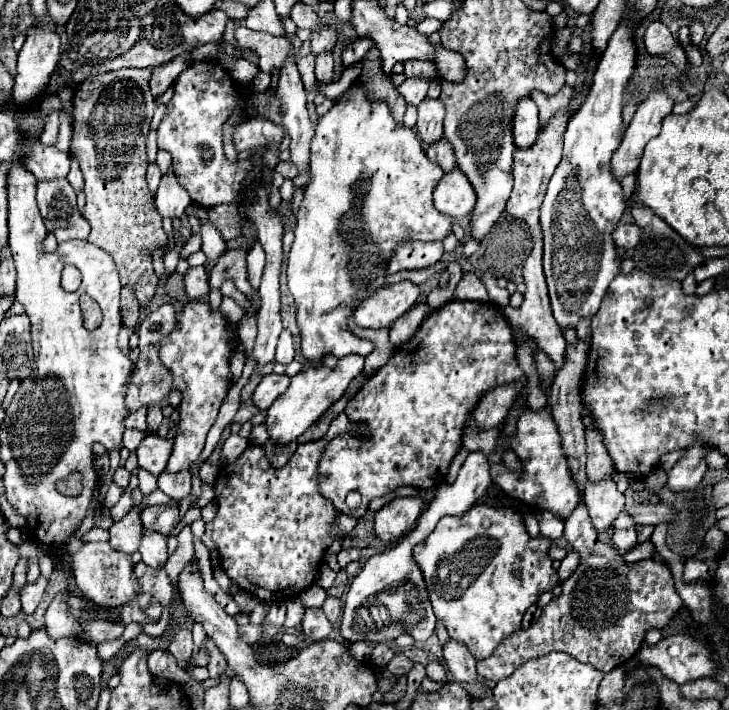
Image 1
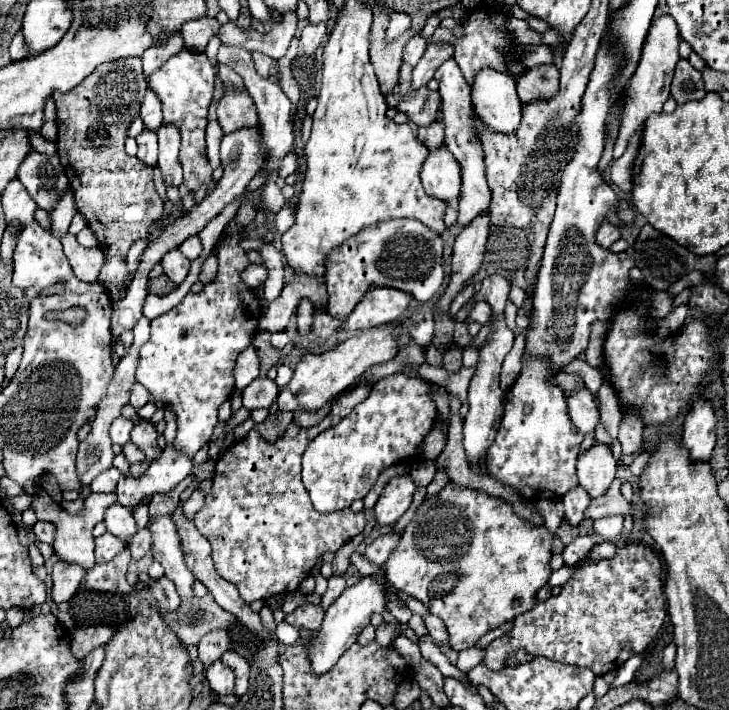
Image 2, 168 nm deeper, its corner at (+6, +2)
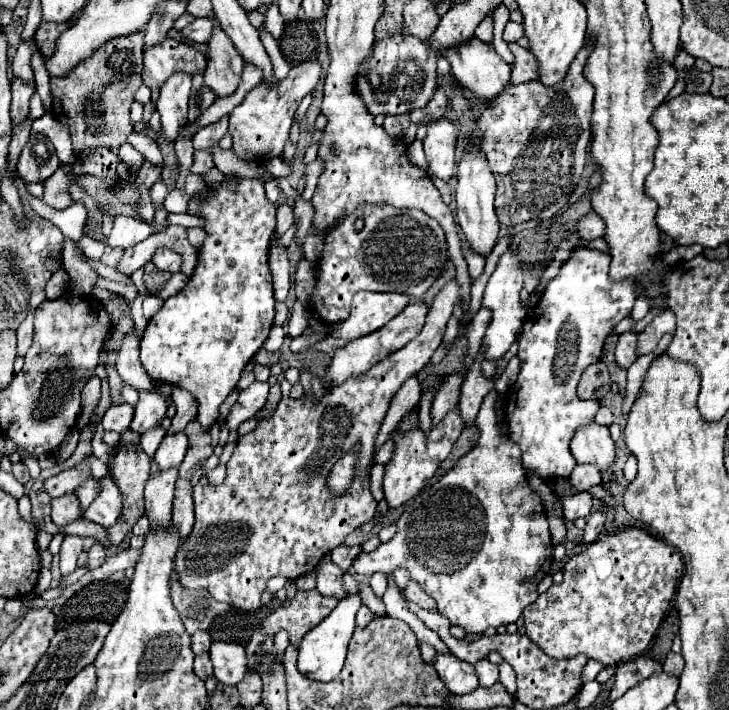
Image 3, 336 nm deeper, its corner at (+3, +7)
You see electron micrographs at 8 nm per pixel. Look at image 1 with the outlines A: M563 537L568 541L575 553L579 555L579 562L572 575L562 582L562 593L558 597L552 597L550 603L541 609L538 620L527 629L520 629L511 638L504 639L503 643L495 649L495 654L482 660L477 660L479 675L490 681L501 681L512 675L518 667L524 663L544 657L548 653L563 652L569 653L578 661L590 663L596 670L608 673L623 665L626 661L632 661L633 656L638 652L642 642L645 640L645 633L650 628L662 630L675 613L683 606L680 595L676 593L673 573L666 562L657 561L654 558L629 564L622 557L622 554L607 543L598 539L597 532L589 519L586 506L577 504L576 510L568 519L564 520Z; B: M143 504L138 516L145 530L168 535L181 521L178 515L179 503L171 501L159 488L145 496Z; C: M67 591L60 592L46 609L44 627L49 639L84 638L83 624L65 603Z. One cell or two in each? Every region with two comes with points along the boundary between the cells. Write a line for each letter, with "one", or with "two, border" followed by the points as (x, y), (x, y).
A: one
B: two, border (172, 501), (169, 504), (146, 503), (144, 505)
C: one

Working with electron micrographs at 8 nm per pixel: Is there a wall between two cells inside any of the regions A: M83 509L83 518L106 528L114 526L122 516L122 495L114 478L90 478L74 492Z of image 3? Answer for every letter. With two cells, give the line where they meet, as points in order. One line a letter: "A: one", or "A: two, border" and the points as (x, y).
A: two, border (101, 479), (100, 488), (96, 496), (84, 511)

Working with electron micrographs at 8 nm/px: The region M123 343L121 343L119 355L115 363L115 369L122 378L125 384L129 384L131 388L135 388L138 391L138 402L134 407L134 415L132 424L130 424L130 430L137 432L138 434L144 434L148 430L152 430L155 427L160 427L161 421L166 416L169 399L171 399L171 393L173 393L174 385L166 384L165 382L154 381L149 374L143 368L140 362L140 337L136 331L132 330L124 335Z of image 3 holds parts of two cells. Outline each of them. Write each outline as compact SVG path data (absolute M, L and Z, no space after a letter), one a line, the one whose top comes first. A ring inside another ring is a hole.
M132 330L124 335L115 369L125 384L135 388L138 392L159 391L165 399L171 399L174 385L154 381L140 362L140 337Z
M159 391L138 392L138 402L134 407L134 415L130 430L144 434L148 430L160 427L166 416L169 400Z

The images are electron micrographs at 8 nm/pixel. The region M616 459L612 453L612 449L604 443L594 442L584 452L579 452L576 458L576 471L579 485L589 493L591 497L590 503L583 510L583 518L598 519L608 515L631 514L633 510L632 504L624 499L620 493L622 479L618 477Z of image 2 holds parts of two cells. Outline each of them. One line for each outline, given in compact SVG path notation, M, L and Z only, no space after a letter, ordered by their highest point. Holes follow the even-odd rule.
M594 442L576 458L579 485L589 493L591 499L601 497L618 477L616 459L612 449L604 443Z
M617 477L610 483L606 493L591 499L590 503L583 510L583 518L598 519L608 515L621 515L631 514L633 510L632 504L624 499L625 497L620 493L622 479Z

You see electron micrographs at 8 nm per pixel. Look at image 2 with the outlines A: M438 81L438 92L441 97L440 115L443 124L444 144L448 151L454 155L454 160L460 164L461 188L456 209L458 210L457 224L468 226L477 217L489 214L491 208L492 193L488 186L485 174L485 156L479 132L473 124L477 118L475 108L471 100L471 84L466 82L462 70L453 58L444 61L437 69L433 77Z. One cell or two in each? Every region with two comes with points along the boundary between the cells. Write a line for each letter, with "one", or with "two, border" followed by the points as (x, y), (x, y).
A: one

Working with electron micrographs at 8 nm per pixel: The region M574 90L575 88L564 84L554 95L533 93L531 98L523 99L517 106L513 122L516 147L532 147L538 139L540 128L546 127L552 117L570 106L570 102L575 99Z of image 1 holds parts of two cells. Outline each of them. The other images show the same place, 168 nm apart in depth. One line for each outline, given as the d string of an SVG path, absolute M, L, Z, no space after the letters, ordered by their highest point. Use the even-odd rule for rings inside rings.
M564 84L564 87L554 95L533 93L532 101L538 106L539 123L541 127L546 127L551 122L552 117L559 114L564 108L570 106L570 102L575 99L573 96L575 88Z
M531 98L523 99L517 106L513 122L516 147L519 149L532 147L538 139L540 128L538 106Z

